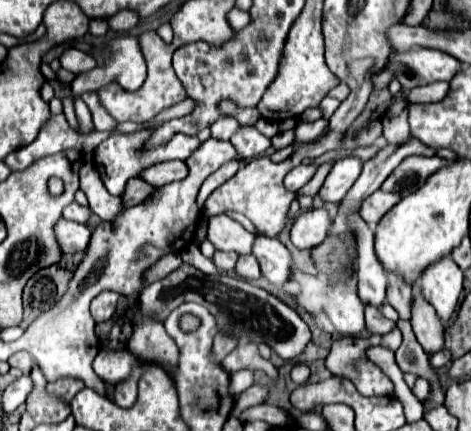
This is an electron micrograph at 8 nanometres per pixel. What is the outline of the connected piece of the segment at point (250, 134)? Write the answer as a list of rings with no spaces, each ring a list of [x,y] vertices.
[[[240,127],[234,135],[232,135],[232,145],[236,147],[236,151],[240,151],[244,161],[250,161],[258,155],[262,155],[268,147],[270,147],[270,139],[266,139],[258,129],[254,127]]]

